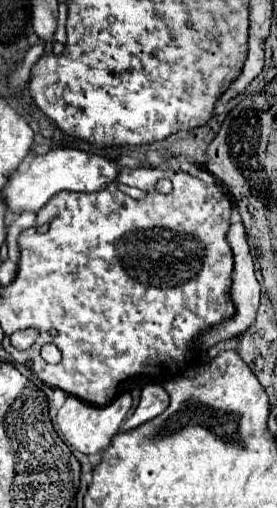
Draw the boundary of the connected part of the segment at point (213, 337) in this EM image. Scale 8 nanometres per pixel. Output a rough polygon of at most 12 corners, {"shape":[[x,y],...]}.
{"shape":[[244,225],[226,233],[234,255],[232,299],[234,319],[206,331],[202,351],[228,337],[242,335],[254,321],[260,285]]}

